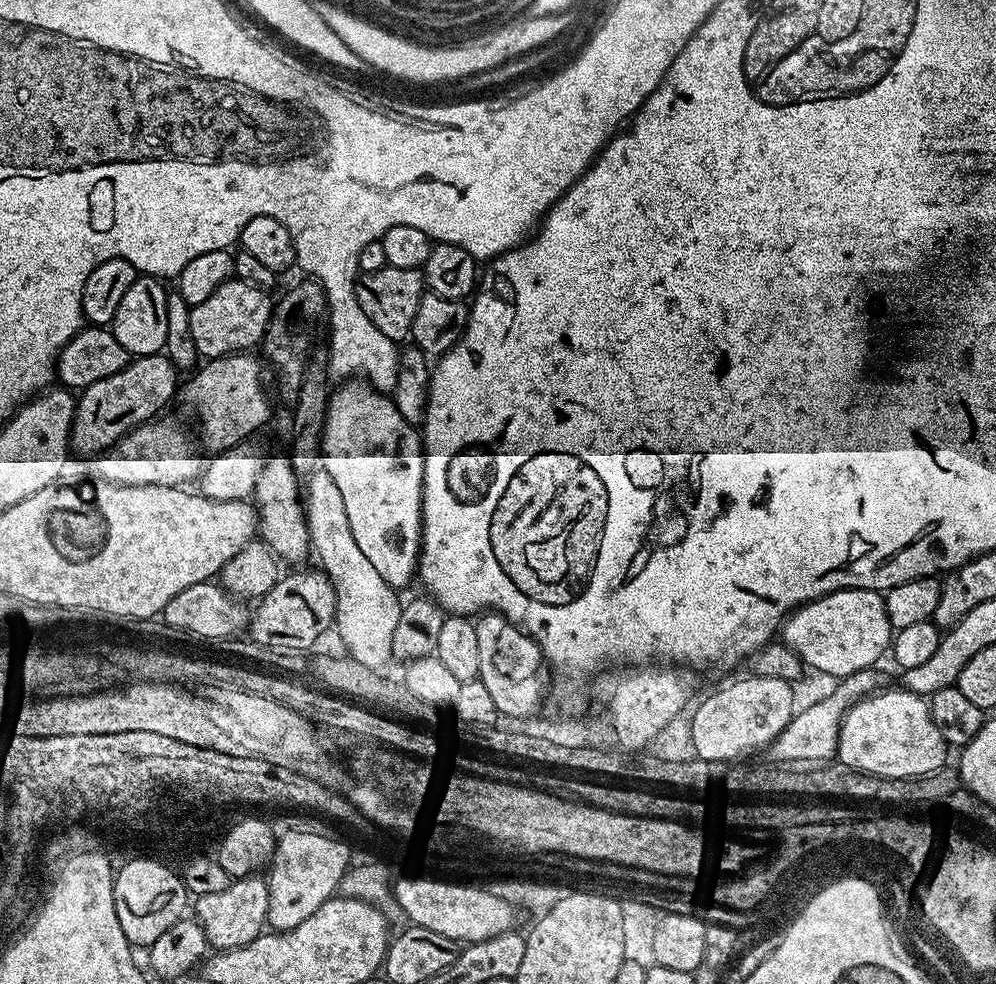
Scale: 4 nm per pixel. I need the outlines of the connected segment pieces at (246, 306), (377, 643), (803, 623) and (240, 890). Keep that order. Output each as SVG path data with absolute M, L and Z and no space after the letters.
M235 278L226 281L206 302L191 305L190 334L194 334L194 346L201 357L230 356L233 352L252 350L261 343L268 321L272 319L274 300L265 289L245 280Z
M314 474L306 482L306 523L308 526L308 538L311 551L316 552L320 559L319 567L330 578L330 582L336 591L336 623L335 629L347 650L347 655L358 660L363 669L381 671L388 660L391 661L393 634L398 624L398 615L401 614L402 600L399 600L397 589L391 588L374 570L374 566L362 554L358 542L354 542L354 533L350 531L350 522L346 518L346 505L342 502L342 494L338 486L326 474Z
M847 588L826 594L817 600L810 600L795 609L782 624L783 644L794 650L794 654L798 654L800 661L809 669L817 668L828 676L836 676L835 678L843 678L858 670L879 665L880 655L889 651L893 635L892 623L886 618L883 595L865 588Z
M253 874L233 879L226 890L218 890L218 894L202 894L195 897L196 919L206 934L209 945L216 950L227 950L246 946L246 942L254 942L265 931L268 924L268 882L263 875Z

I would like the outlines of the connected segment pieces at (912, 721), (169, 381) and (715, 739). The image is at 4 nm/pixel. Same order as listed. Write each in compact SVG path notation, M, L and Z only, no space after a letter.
M903 686L886 688L865 696L844 715L840 724L839 763L895 782L938 771L946 764L950 748L938 726L934 726L928 700Z
M167 355L135 357L118 374L94 382L76 396L76 413L72 419L71 447L91 458L117 444L133 428L147 424L167 406L178 392L178 369Z
M745 675L745 680L736 680L717 692L712 692L696 708L696 713L689 719L690 736L693 738L694 750L697 757L706 760L722 760L736 762L739 756L748 756L760 747L771 745L777 734L792 721L794 707L792 708L793 685L782 678L762 678L761 676Z

